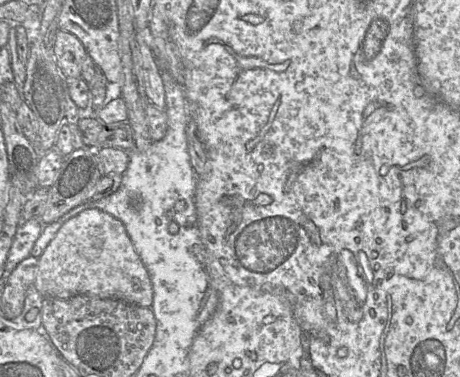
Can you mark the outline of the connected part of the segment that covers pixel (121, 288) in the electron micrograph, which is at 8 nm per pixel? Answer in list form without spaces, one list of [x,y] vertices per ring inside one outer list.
[[[86,209],[63,223],[38,258],[33,285],[43,298],[65,299],[74,295],[92,295],[104,299],[117,299],[142,307],[151,307],[153,301],[150,275],[124,225],[117,218],[99,209]]]

